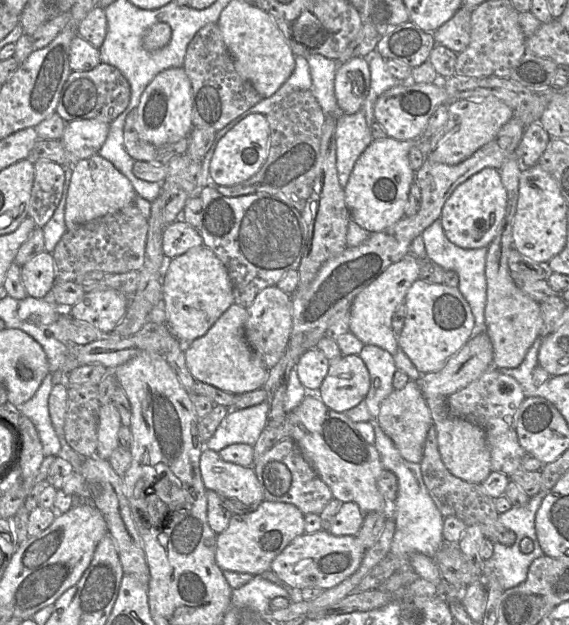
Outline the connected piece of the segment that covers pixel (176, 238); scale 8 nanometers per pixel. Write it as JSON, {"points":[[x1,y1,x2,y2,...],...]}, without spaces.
{"points":[[174,221,165,226,162,250,166,257,174,258,189,249,203,244,203,238,196,228,185,221]]}

